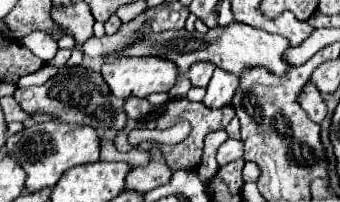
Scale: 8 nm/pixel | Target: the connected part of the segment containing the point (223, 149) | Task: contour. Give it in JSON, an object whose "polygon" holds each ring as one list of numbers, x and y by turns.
{"polygon":[[226,140,226,142,218,148,218,154,216,154,218,166,224,166,224,164,230,164,230,162,238,160,242,154,244,154,244,146,242,146,240,140]]}

